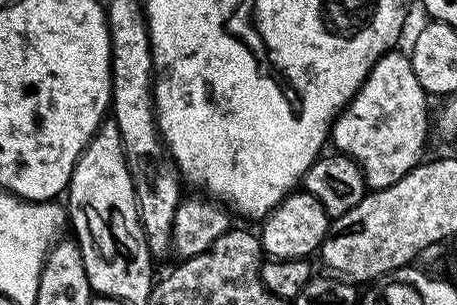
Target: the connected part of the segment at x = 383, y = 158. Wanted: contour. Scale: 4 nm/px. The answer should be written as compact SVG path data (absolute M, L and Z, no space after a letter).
M391 50L372 66L360 90L338 115L332 129L332 144L339 153L351 156L362 168L367 189L377 190L400 182L404 174L423 163L426 135L432 132L432 112L426 109L428 94L412 70L405 51Z

